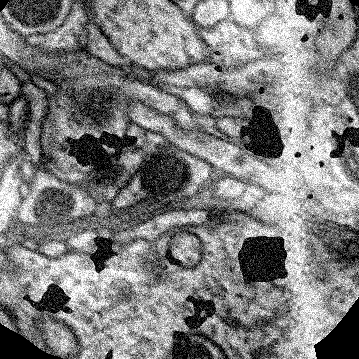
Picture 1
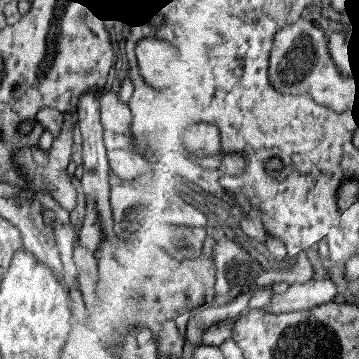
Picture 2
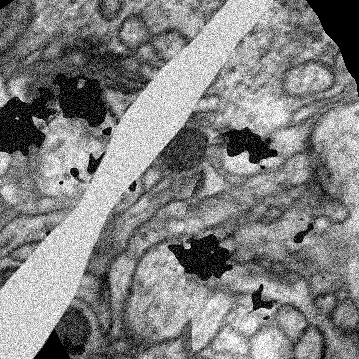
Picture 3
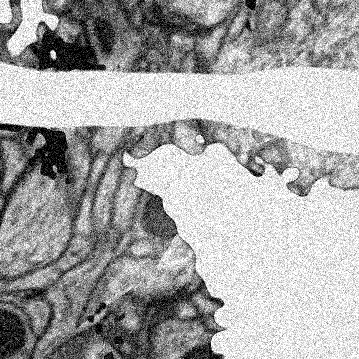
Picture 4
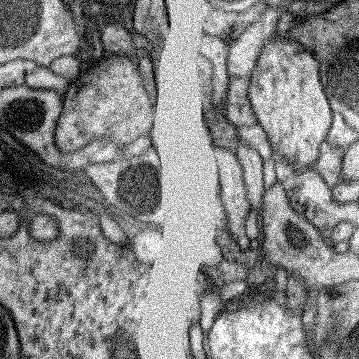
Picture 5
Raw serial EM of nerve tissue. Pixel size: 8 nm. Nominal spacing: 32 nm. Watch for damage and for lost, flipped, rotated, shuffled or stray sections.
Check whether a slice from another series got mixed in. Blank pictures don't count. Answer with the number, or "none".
none

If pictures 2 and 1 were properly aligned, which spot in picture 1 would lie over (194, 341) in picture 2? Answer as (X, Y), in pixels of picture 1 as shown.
(27, 87)

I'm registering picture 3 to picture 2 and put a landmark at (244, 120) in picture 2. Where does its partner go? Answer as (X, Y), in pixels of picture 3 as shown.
(163, 1)

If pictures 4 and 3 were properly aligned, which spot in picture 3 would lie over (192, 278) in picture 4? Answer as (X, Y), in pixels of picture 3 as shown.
(52, 133)

